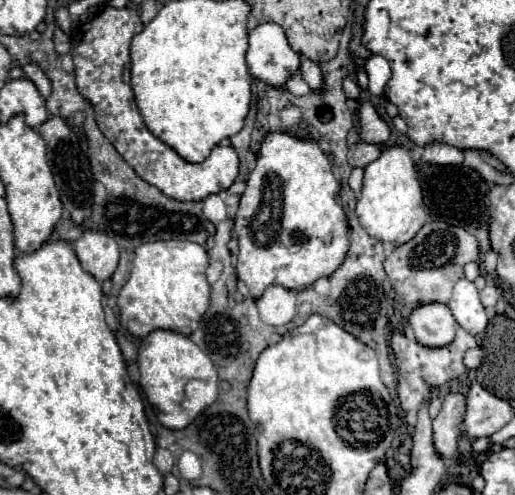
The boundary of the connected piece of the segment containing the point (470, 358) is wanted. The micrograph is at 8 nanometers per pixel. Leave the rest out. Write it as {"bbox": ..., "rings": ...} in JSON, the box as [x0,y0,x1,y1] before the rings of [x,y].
{"bbox":[463,348,481,368],"rings":[[[471,348],[469,352],[465,352],[465,356],[463,356],[463,364],[467,366],[467,368],[477,368],[479,364],[481,364],[481,348]]]}

